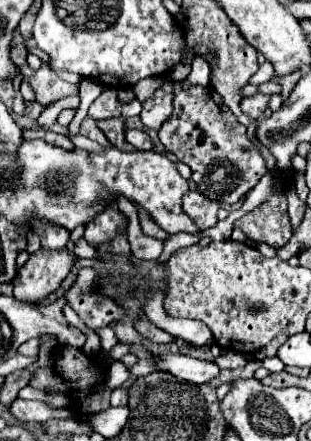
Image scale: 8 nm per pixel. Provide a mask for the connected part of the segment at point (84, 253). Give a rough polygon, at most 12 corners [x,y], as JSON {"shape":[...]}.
{"shape":[[83,237],[75,244],[79,259],[95,259],[97,251]]}

